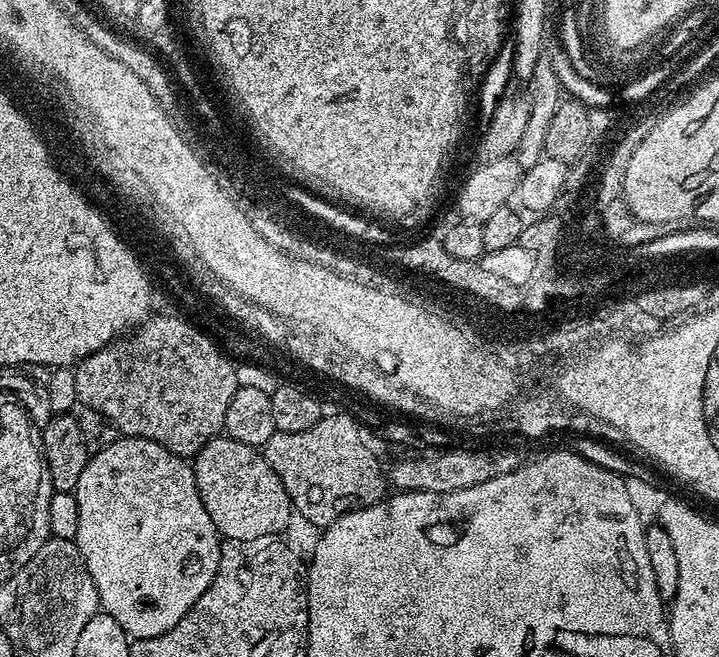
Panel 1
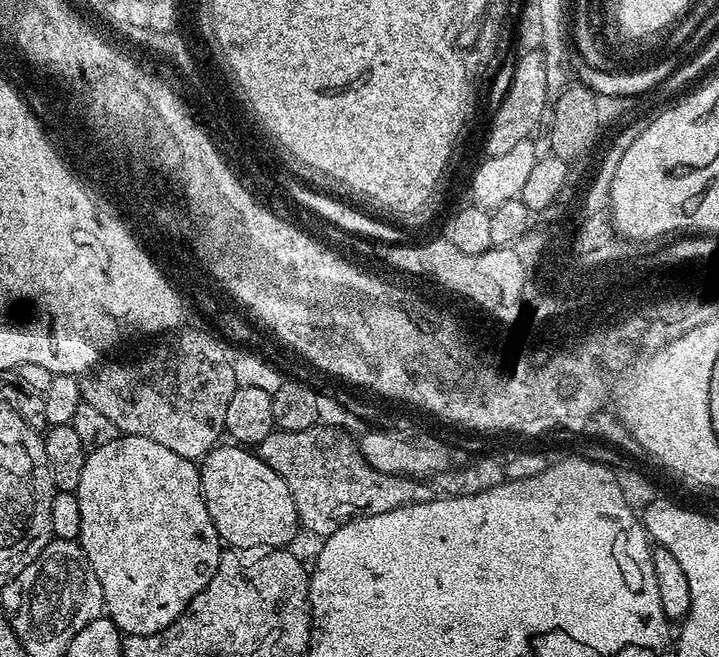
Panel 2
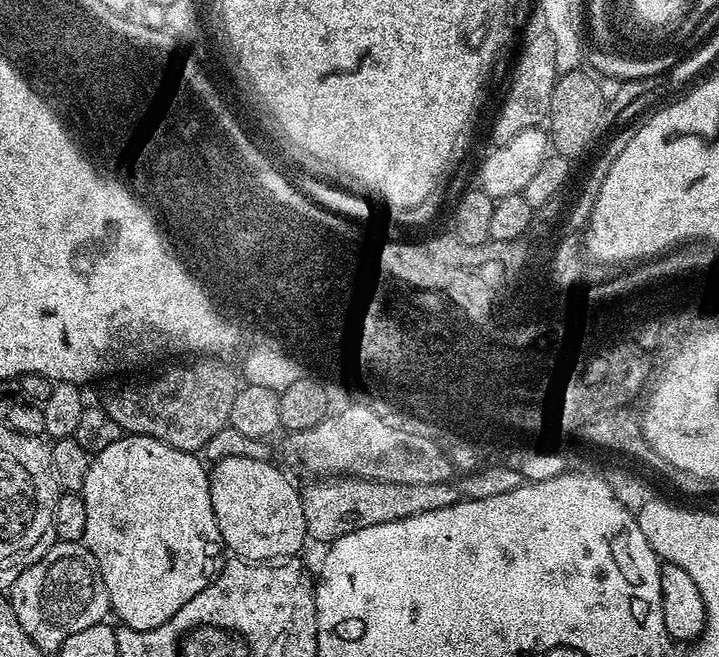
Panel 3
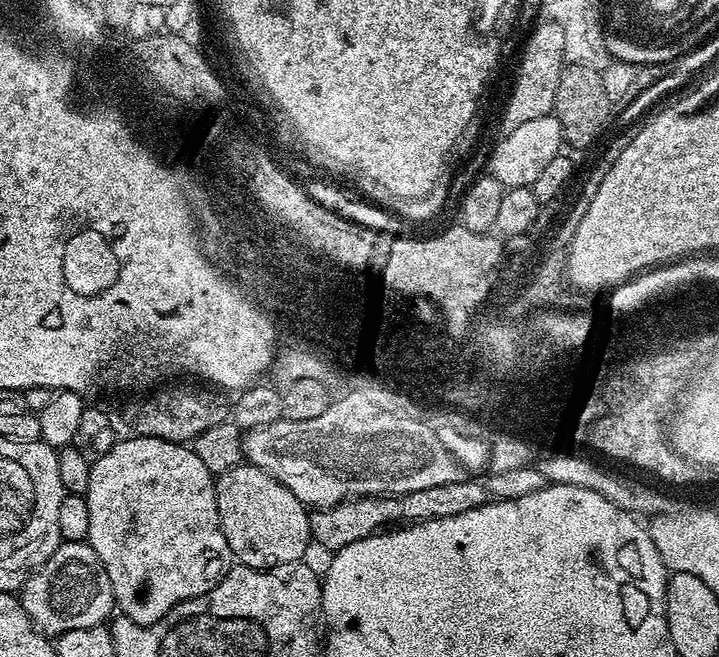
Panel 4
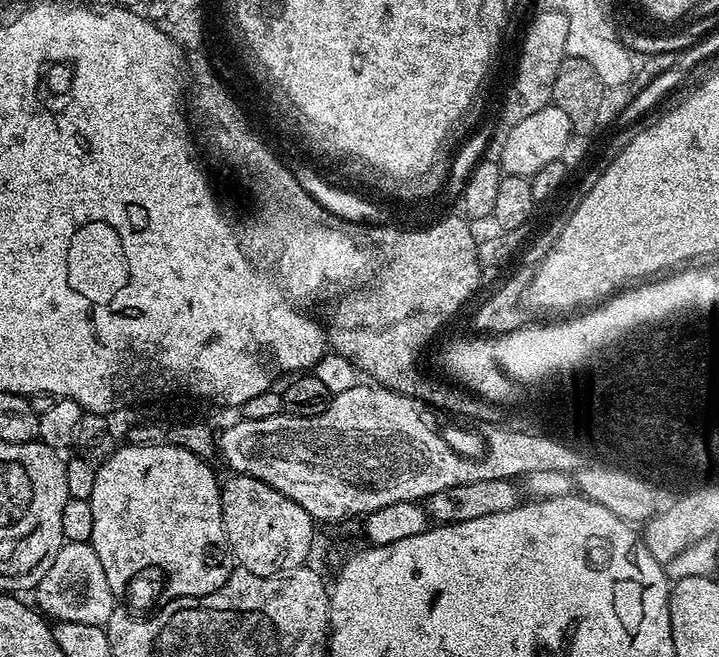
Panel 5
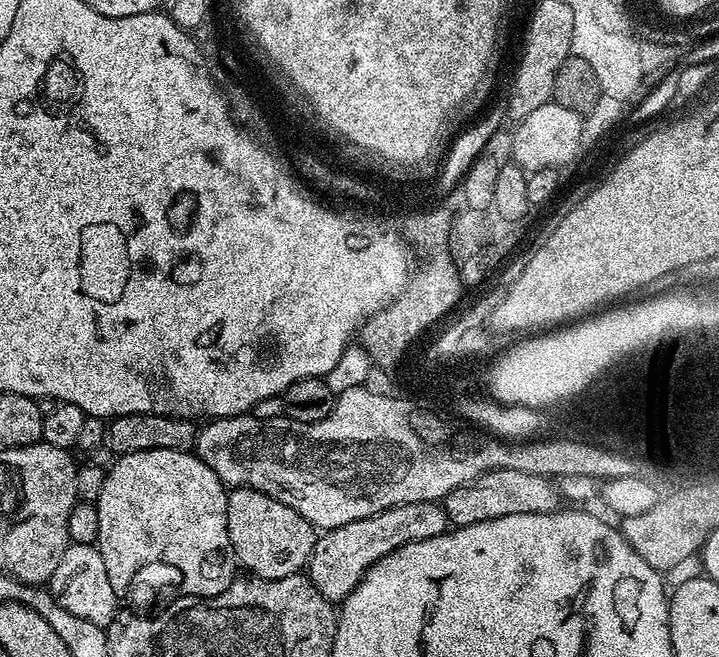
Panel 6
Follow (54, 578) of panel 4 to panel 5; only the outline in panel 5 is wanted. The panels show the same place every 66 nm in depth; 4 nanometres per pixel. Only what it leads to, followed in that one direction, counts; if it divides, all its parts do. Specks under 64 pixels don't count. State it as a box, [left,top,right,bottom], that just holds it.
[34,543,118,625]

